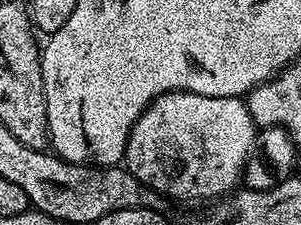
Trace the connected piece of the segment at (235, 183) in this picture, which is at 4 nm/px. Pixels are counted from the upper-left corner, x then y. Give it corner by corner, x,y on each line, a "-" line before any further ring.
166,91
164,95
158,95
156,99
145,109
145,113
141,113
141,117
133,125
133,129
129,133
129,141
127,142
127,154
125,156
125,166
128,171
133,173
133,177
137,177
137,181
141,181
145,185
149,185
157,193
164,195
168,201
175,199
179,203
199,203
206,204
208,201
214,201
224,195
229,195
240,186
243,177
243,167
247,163
249,153
255,144
257,134
257,124
253,121
253,117
249,113
246,102
239,97
209,97
208,95
198,95
197,93
189,93
188,91

